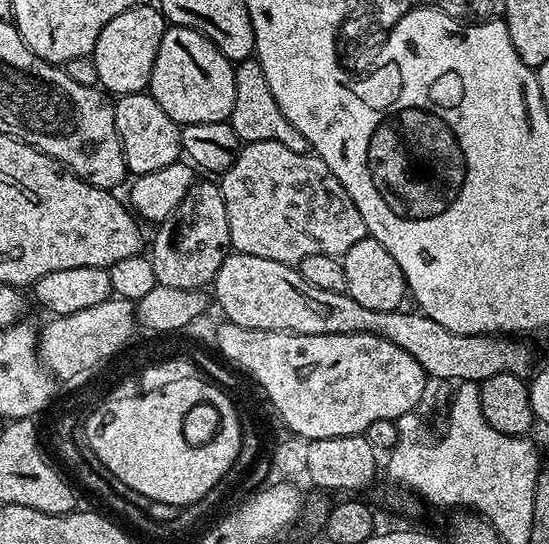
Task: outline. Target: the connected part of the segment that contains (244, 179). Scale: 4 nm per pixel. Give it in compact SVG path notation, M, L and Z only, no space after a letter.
M249 141L240 148L234 163L225 170L218 182L225 199L225 215L229 219L231 249L236 253L257 255L277 263L298 266L305 255L333 255L343 258L353 243L368 236L365 219L357 211L357 203L349 199L349 191L341 187L341 179L314 152L289 151L276 141Z

